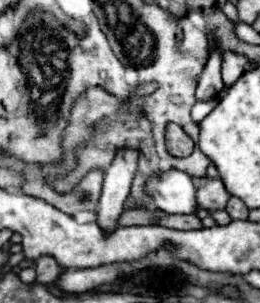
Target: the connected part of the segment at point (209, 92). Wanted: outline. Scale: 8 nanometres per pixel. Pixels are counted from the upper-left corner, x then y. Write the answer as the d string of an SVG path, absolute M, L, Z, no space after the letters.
M216 47L210 61L206 63L206 67L200 75L196 97L200 101L210 101L222 87L224 87L224 83L222 83L222 77L220 77L220 49Z

